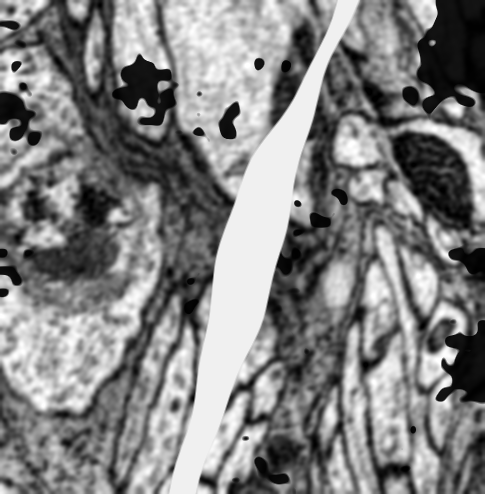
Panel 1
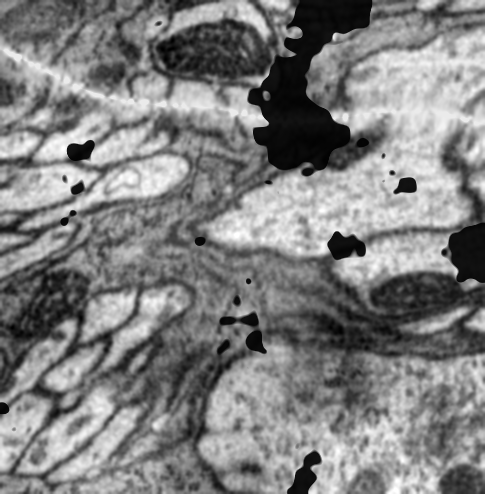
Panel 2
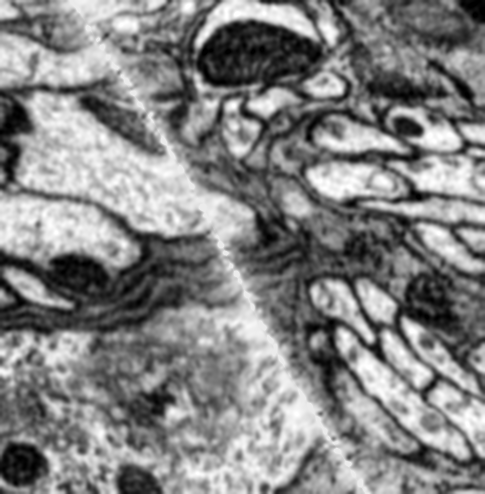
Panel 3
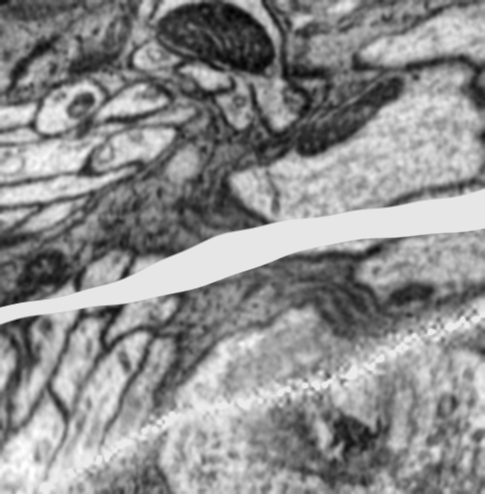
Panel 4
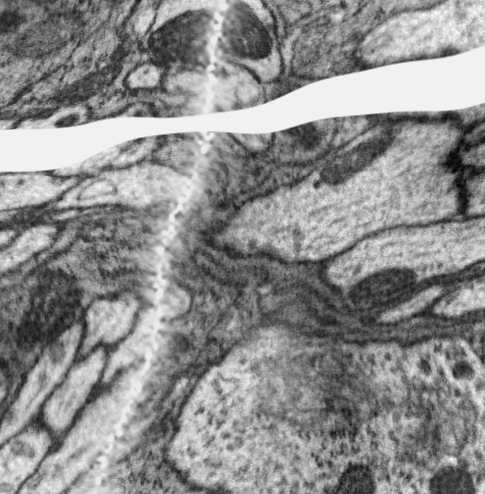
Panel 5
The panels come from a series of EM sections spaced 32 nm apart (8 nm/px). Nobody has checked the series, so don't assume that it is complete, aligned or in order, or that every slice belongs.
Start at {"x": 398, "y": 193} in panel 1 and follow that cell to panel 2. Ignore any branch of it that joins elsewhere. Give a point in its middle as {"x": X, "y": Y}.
{"x": 182, "y": 93}

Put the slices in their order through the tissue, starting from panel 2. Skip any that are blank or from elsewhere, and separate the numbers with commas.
2, 5, 3, 4, 1

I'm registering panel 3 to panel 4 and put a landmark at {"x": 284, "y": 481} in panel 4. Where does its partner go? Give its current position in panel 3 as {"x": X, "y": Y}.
{"x": 213, "y": 472}

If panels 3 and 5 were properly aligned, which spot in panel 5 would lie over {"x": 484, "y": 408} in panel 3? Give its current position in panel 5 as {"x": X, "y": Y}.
{"x": 0, "y": 454}

